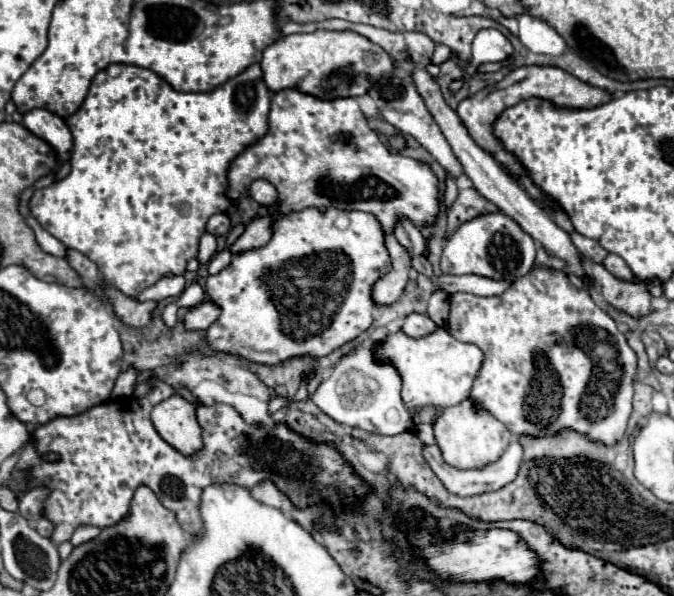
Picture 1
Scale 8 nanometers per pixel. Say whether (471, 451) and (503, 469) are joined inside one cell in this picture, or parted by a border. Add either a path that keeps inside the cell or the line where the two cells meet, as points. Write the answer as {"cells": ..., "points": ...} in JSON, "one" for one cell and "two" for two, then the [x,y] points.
{"cells":"two","points":[[436,444],[442,451],[443,459],[449,465],[462,470],[483,469],[487,465],[495,464],[503,456],[503,453],[508,449],[514,437]]}

